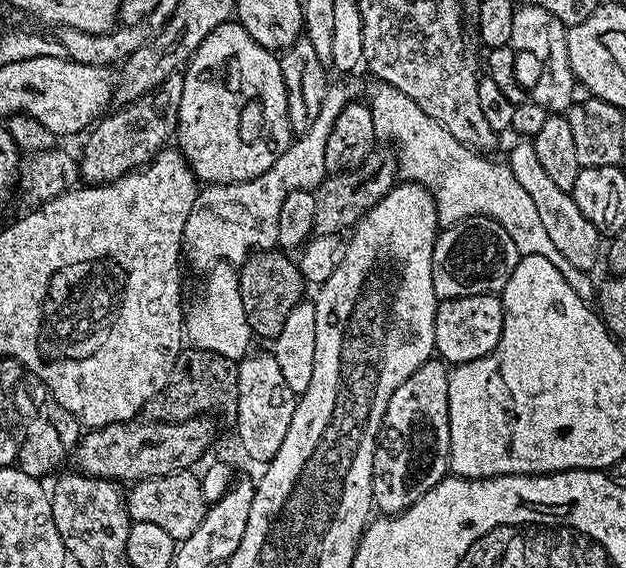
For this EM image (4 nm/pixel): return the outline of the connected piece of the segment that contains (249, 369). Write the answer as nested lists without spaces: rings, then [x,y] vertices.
[[[247,354],[238,363],[238,439],[242,442],[242,451],[248,458],[255,459],[259,465],[265,465],[272,457],[276,457],[276,453],[280,453],[280,444],[288,434],[288,425],[292,425],[292,413],[298,399],[284,382],[274,354],[254,354]]]

